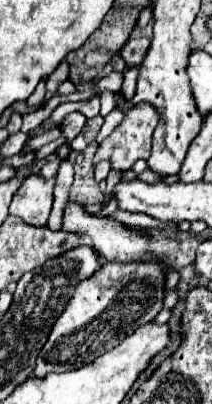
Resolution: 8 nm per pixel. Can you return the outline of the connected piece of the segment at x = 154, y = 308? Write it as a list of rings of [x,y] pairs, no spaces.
[[[103,264],[99,272],[75,288],[71,302],[57,318],[49,340],[37,358],[35,376],[77,370],[119,346],[119,342],[133,334],[135,328],[153,322],[163,308],[163,286],[165,274],[157,264]]]

